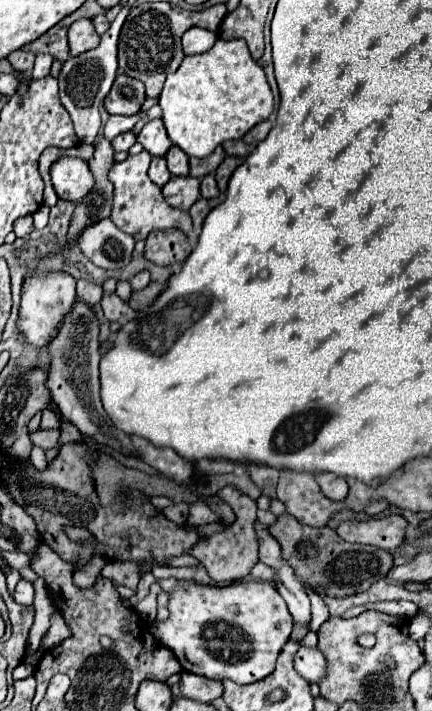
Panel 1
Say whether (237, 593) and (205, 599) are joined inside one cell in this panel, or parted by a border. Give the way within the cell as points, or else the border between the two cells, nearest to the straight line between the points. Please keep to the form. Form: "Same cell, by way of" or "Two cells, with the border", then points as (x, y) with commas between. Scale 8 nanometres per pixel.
Same cell, by way of (221, 598)

